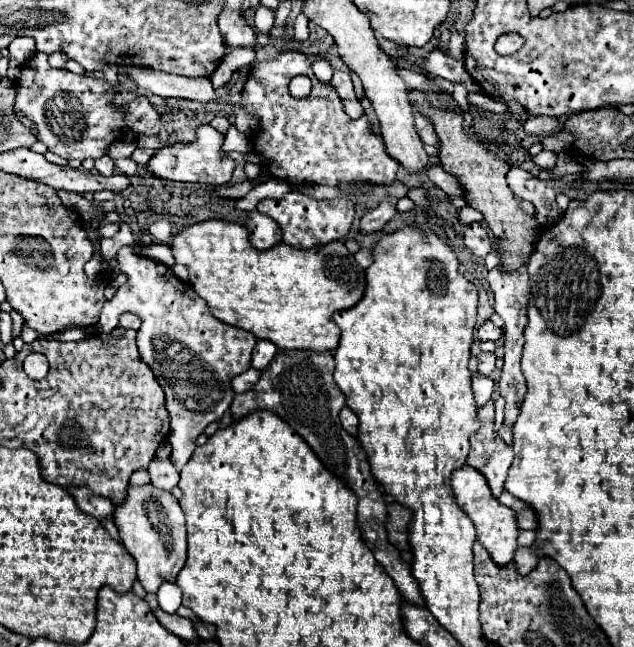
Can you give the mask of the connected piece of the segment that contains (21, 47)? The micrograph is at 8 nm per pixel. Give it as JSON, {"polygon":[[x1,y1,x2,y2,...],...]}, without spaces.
{"polygon":[[16,37,8,47,10,57,24,63,37,52,35,41,30,37]]}

